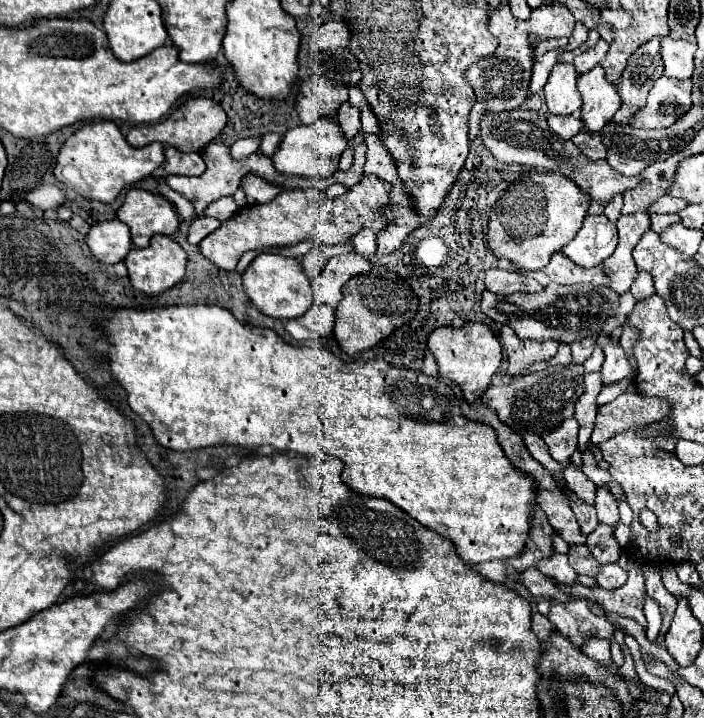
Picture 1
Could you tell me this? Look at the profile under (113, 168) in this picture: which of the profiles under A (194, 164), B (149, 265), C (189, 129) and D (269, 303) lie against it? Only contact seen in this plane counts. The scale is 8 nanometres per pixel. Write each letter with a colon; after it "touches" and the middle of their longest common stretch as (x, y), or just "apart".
A: touches (164, 158)
B: apart
C: touches (143, 145)
D: apart

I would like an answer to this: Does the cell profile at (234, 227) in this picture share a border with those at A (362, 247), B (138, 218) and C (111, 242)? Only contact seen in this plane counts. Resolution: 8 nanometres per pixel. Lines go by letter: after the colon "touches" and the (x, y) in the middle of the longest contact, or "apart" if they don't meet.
A: touches (361, 228)
B: apart
C: apart

